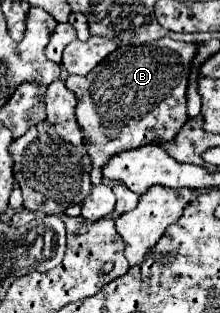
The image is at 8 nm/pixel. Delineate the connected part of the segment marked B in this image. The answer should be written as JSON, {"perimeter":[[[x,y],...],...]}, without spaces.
{"perimeter":[[[162,38],[146,46],[122,46],[116,54],[110,54],[106,60],[102,60],[102,64],[94,68],[94,72],[88,72],[86,76],[66,78],[66,88],[72,90],[78,98],[76,118],[84,132],[86,148],[90,152],[94,168],[102,168],[112,156],[120,154],[120,150],[124,152],[146,144],[172,142],[176,138],[178,130],[186,124],[186,80],[194,54],[194,44]]]}

